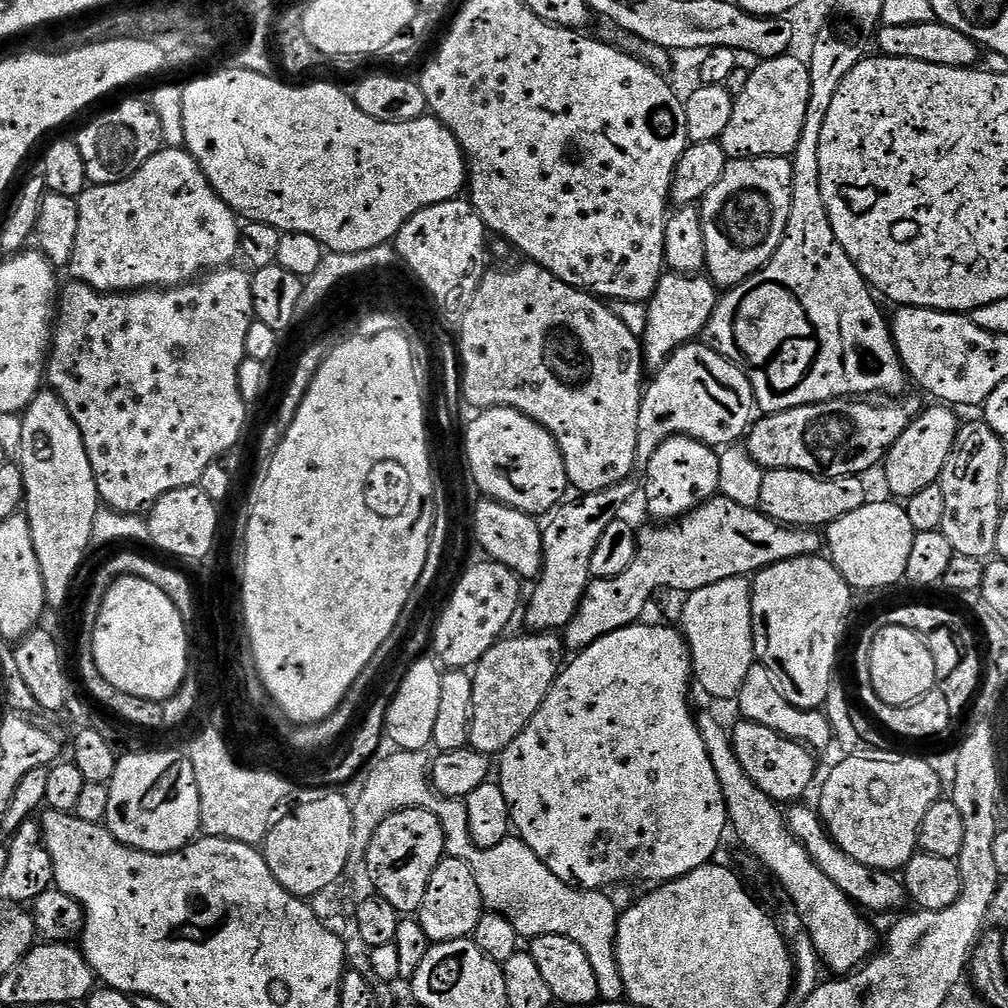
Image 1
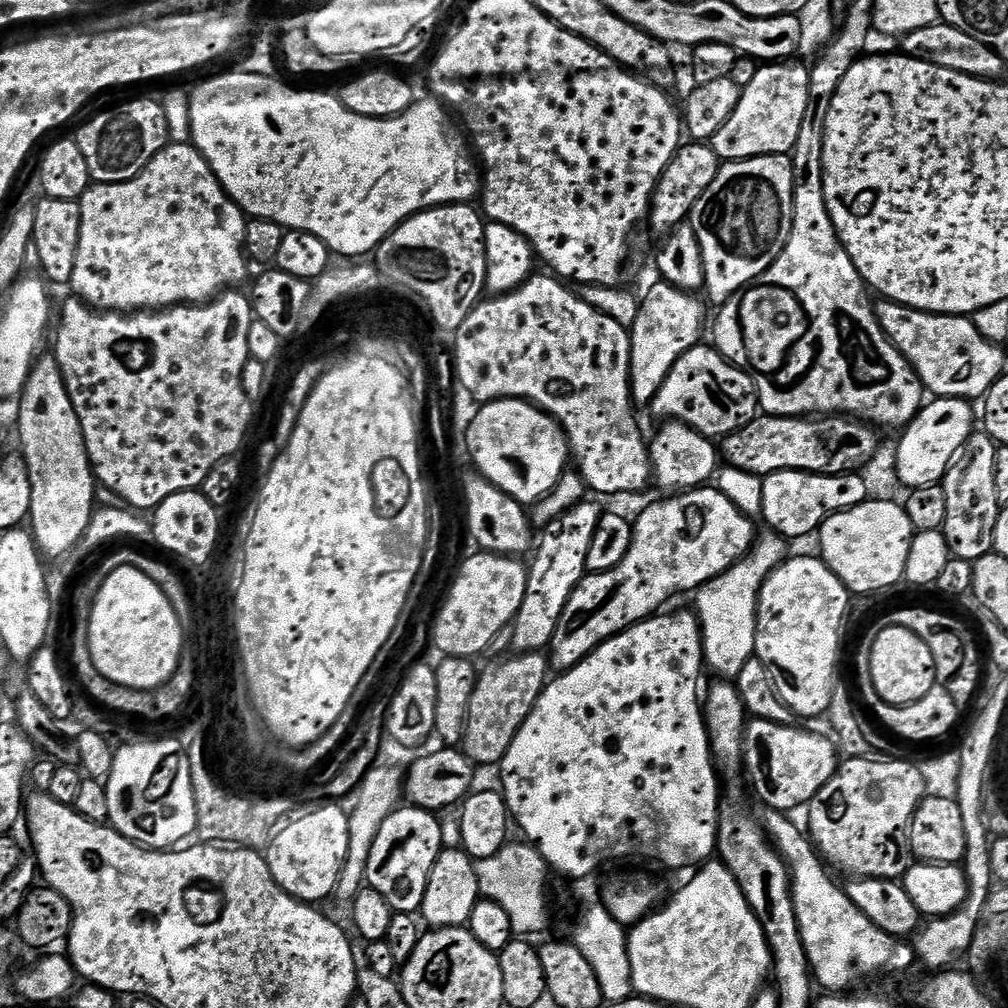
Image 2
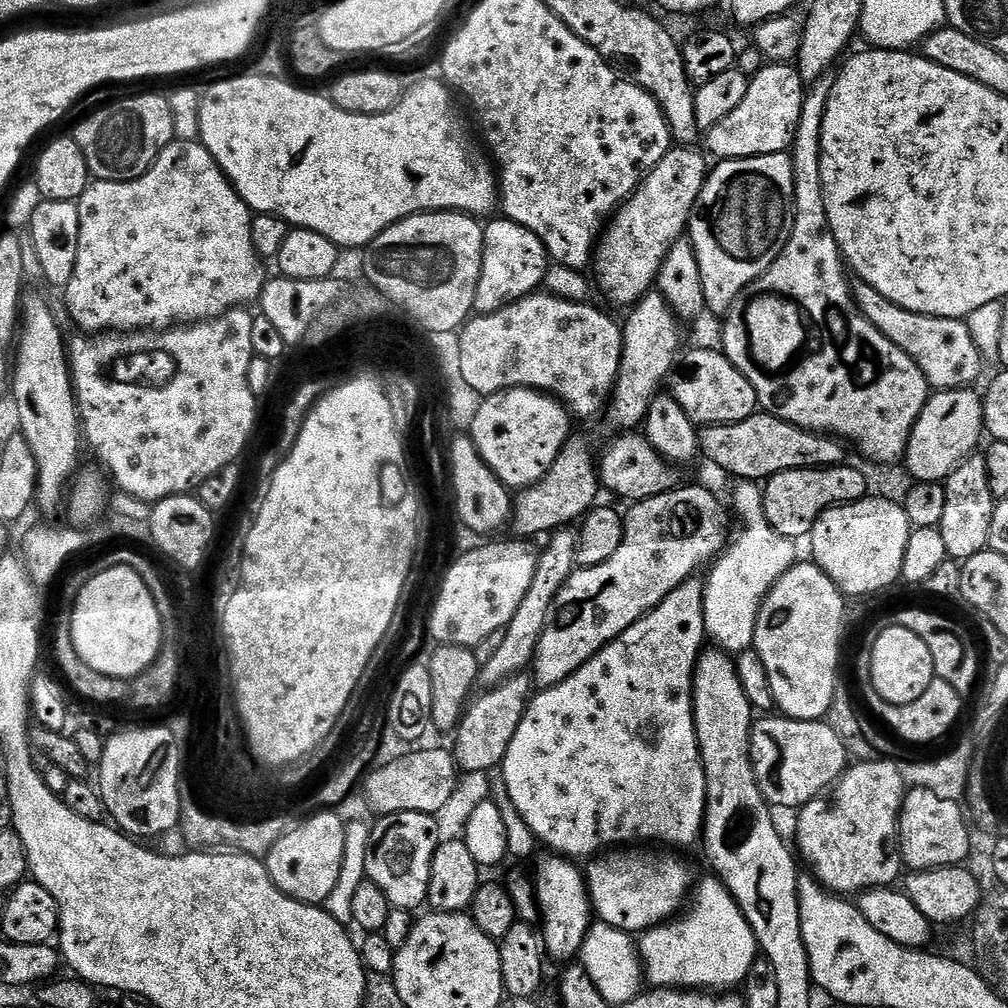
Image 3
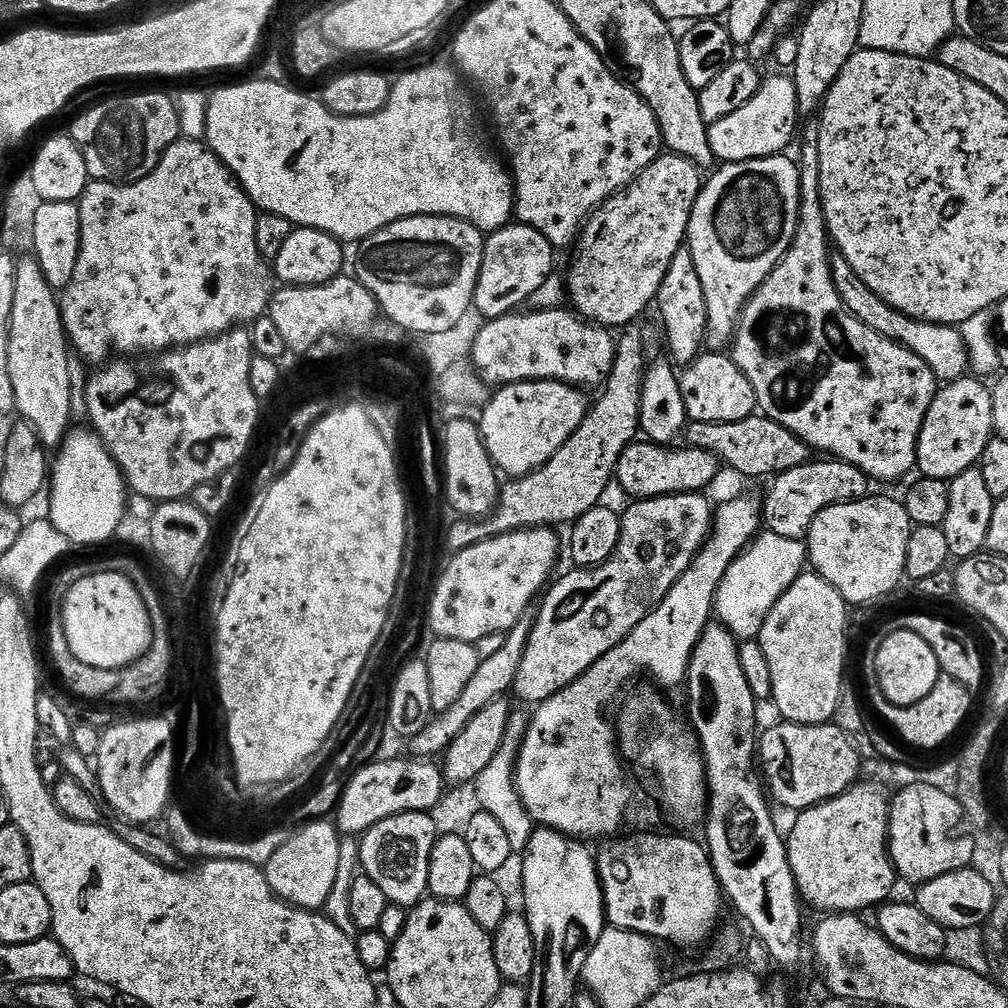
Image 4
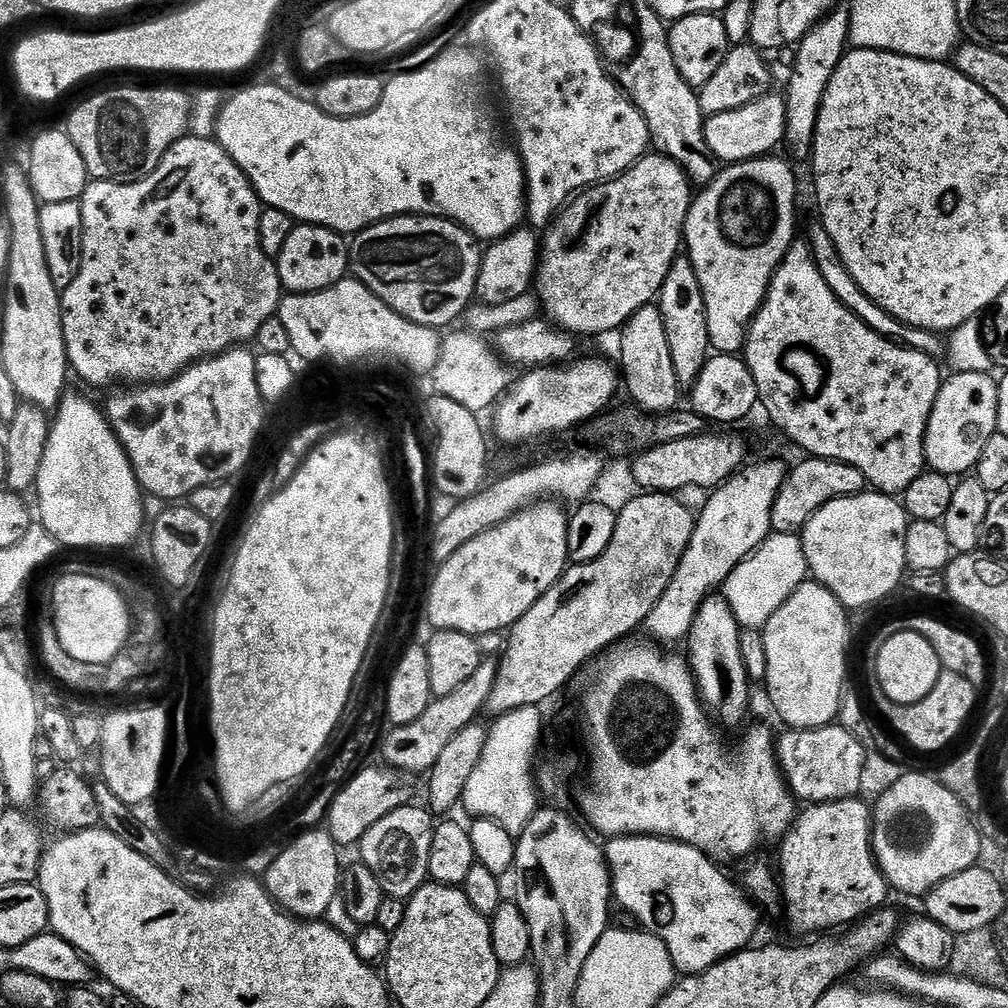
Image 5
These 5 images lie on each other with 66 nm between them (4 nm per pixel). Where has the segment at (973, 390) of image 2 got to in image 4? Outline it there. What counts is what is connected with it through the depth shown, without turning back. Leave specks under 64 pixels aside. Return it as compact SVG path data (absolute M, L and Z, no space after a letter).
M841 263L839 267L831 269L832 285L836 287L836 293L840 295L840 301L850 315L858 318L866 326L870 326L870 330L885 336L887 340L893 340L894 343L910 350L910 354L922 358L922 362L926 362L926 366L930 366L937 381L951 382L959 380L965 375L969 363L967 349L959 327L910 318L906 314L894 310L894 306L890 306L882 298L878 298L878 294L874 294L874 290L870 290L870 286L866 286L866 282L862 282L862 278L858 278L858 274L854 274L854 270L849 264Z

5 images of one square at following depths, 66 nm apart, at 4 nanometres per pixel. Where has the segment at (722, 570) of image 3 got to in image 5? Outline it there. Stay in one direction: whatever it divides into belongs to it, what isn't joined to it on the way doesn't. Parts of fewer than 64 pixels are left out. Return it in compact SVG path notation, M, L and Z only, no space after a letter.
M772 532L724 579L722 595L741 629L760 630L808 575L803 539L795 532Z

